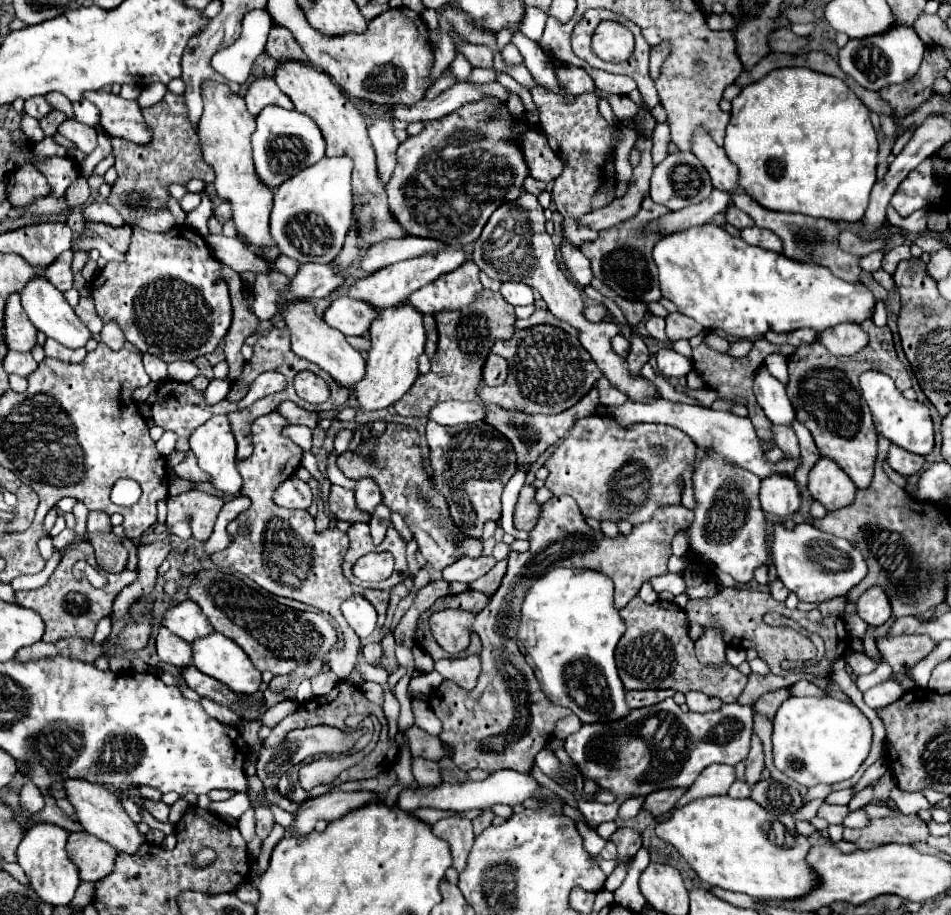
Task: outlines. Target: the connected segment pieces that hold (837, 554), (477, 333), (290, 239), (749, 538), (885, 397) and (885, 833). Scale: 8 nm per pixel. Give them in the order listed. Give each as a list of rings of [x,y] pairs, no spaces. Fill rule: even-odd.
[[[772,523],[770,557],[782,583],[794,591],[800,601],[824,601],[830,597],[846,597],[846,593],[866,577],[866,561],[846,539],[832,537],[810,523],[798,523],[788,529],[784,523]]]
[[[482,291],[478,303],[462,307],[462,311],[440,311],[436,315],[438,323],[438,355],[434,357],[428,375],[420,375],[410,391],[394,403],[394,409],[402,417],[426,417],[430,409],[442,401],[480,401],[476,397],[476,387],[480,385],[478,371],[482,369],[482,359],[490,353],[494,339],[510,339],[514,335],[514,307],[496,291]]]
[[[324,157],[312,167],[302,169],[274,191],[270,215],[270,235],[280,251],[300,263],[332,263],[340,253],[352,221],[352,159]]]
[[[704,455],[694,469],[692,481],[698,503],[694,509],[694,523],[690,525],[692,555],[706,567],[718,567],[720,571],[730,573],[740,583],[750,581],[754,569],[768,559],[766,519],[758,501],[760,477],[746,469],[730,467],[724,459]]]
[[[866,371],[860,377],[860,387],[866,403],[870,405],[876,431],[888,437],[894,445],[912,451],[916,455],[928,455],[934,447],[934,429],[932,429],[932,419],[930,411],[926,405],[918,401],[908,401],[902,397],[902,393],[896,389],[894,381],[888,375],[882,375],[880,371]]]
[[[896,809],[892,817],[874,819],[864,829],[844,829],[844,839],[858,843],[860,849],[876,849],[886,843],[926,841],[928,825],[918,815],[902,815]]]

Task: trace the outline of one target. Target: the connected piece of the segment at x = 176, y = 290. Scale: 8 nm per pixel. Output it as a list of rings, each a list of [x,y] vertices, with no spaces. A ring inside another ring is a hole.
[[[176,225],[164,233],[132,227],[132,245],[126,253],[126,259],[122,263],[110,261],[96,275],[90,291],[102,321],[116,319],[130,345],[142,353],[152,353],[166,363],[194,361],[200,355],[212,353],[232,321],[228,285],[220,277],[218,261],[214,261],[208,243],[186,225]]]

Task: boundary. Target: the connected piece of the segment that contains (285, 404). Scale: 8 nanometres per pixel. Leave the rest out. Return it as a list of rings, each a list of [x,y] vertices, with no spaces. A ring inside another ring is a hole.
[[[282,401],[276,409],[276,413],[280,413],[288,423],[294,423],[294,425],[306,425],[310,429],[314,429],[320,421],[320,413],[316,411],[308,411],[308,409],[302,409],[298,407],[294,401]]]

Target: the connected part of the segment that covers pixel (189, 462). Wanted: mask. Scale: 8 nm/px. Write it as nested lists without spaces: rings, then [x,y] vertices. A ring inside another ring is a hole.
[[[188,451],[186,453],[186,459],[174,467],[176,475],[182,477],[182,479],[188,479],[188,481],[208,481],[206,475],[202,475],[202,471],[198,471],[196,467],[196,459],[194,459],[194,453]]]

